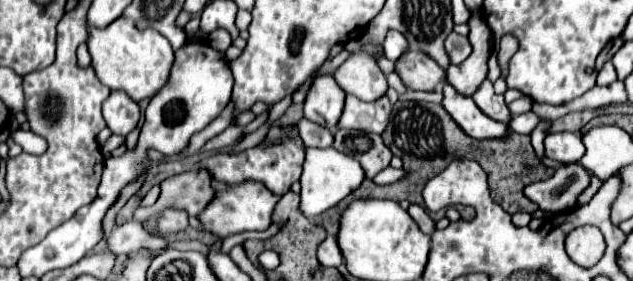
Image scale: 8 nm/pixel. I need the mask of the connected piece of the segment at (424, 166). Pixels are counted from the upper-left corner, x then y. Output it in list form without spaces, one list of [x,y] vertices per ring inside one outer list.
[[[399,101],[393,107],[387,129],[383,131],[383,141],[393,151],[393,155],[403,159],[403,167],[409,171],[407,181],[403,179],[391,185],[375,185],[371,181],[363,181],[363,185],[347,197],[345,207],[357,199],[389,199],[389,197],[397,203],[407,199],[409,203],[423,205],[421,191],[431,175],[443,171],[455,159],[475,159],[489,175],[489,187],[491,187],[493,199],[507,213],[511,215],[517,211],[535,213],[539,207],[523,195],[523,189],[529,183],[549,179],[555,173],[555,169],[541,165],[539,157],[533,151],[529,135],[517,135],[511,131],[507,141],[503,139],[475,141],[473,137],[467,137],[467,133],[463,133],[463,129],[459,129],[455,121],[451,121],[451,115],[441,105],[427,103],[427,101]]]

